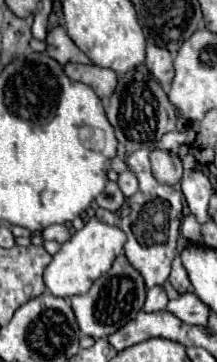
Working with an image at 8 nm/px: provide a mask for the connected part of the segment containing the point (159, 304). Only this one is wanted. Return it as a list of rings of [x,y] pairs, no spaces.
[[[154,286],[148,290],[148,296],[146,296],[146,304],[144,304],[144,312],[158,312],[158,310],[164,310],[166,308],[166,302],[168,302],[168,296],[164,292],[162,286]]]

